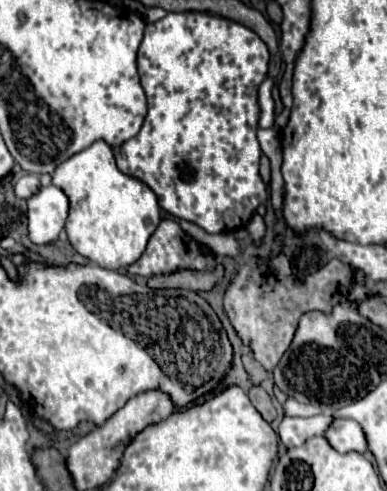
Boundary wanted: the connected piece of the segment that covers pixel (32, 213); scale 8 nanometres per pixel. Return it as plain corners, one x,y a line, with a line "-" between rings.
54,185
40,187
36,195
28,199
28,237
36,245
52,245
58,241
60,231
64,229
66,217
68,217
70,201
66,199
66,193

